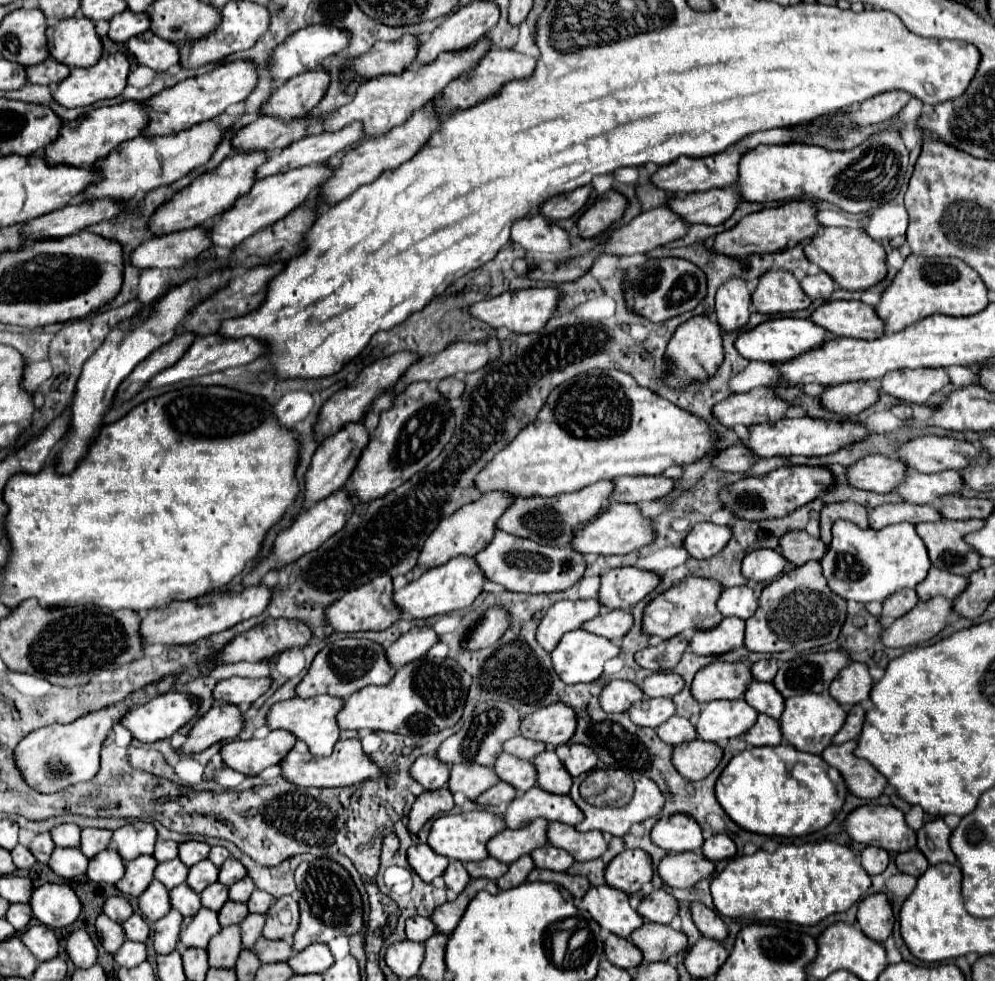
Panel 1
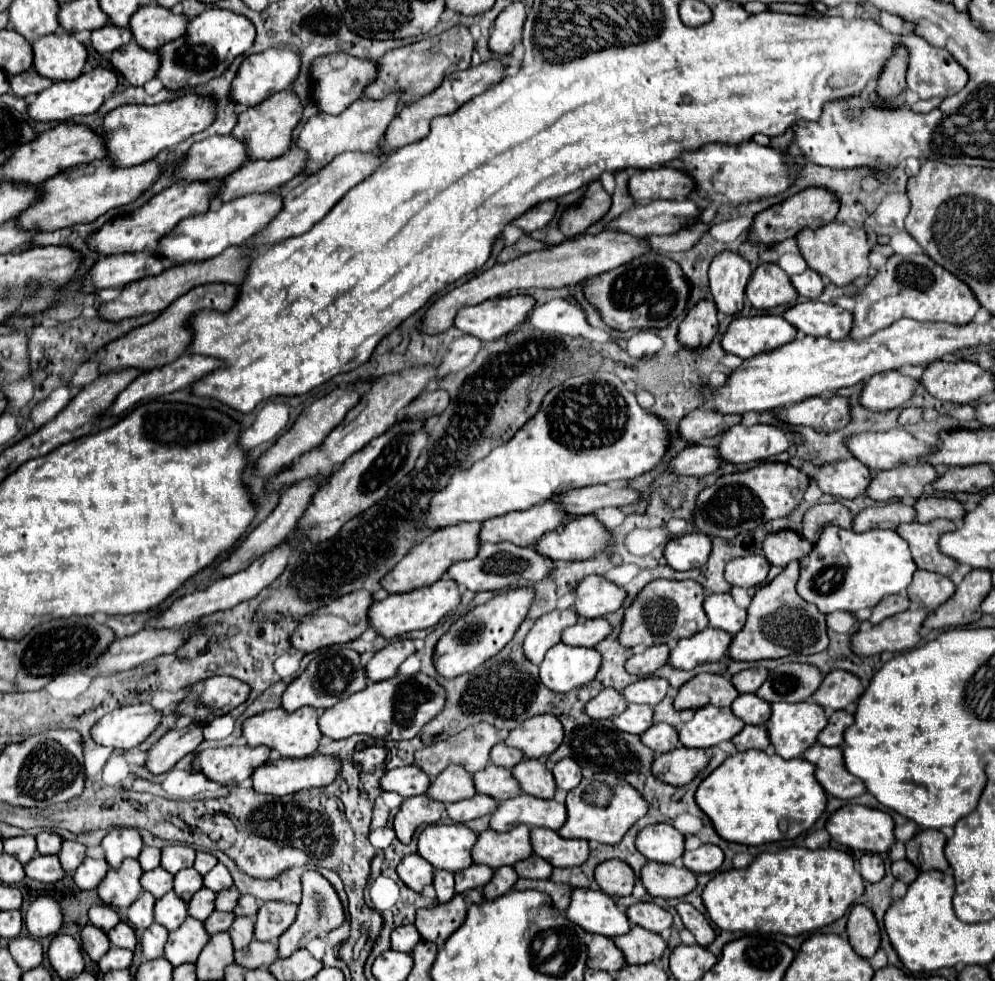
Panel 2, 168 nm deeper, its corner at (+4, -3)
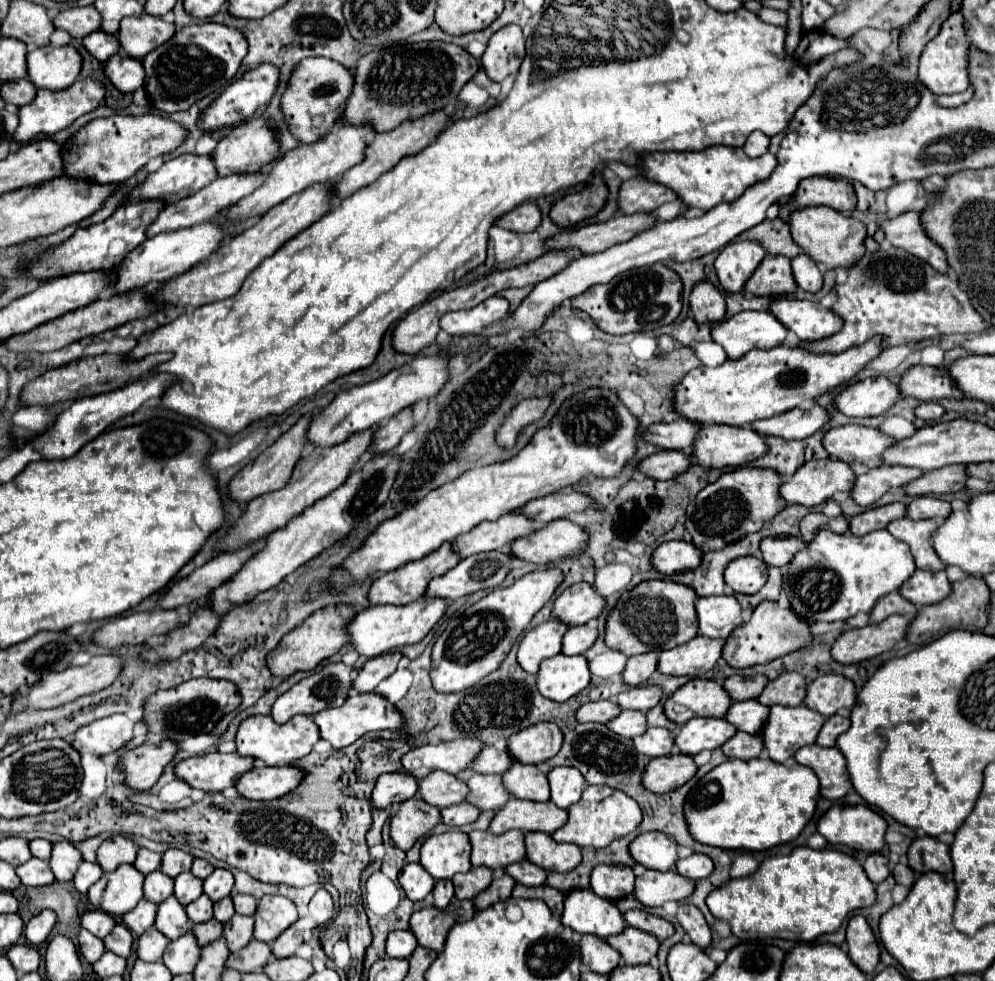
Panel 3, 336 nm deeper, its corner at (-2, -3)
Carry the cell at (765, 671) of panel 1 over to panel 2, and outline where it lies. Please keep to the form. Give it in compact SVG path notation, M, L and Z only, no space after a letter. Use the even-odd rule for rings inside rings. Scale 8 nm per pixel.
M749 668L731 678L731 684L741 692L757 692L757 688L767 680L767 670L765 668Z

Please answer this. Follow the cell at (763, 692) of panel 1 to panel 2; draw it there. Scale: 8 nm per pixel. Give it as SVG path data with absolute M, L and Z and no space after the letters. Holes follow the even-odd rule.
M739 694L739 698L731 704L733 714L751 726L765 726L769 720L771 704L757 698L755 694Z

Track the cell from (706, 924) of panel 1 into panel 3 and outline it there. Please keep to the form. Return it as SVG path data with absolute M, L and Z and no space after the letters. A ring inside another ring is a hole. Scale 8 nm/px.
M681 904L677 918L681 922L681 926L685 928L685 932L689 934L691 942L697 944L699 948L707 948L711 946L711 928L707 924L707 920L703 918L701 910L693 904Z

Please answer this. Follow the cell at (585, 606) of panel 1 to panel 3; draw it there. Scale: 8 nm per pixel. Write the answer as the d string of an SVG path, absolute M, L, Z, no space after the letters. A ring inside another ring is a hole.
M551 618L539 624L537 628L529 630L523 636L517 652L517 660L521 668L531 674L537 674L541 660L561 652L561 640L567 630L569 626L565 622L559 622L559 618Z

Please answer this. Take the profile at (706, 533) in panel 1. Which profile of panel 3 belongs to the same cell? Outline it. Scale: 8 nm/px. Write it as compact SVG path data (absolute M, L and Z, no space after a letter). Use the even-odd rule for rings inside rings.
M675 540L675 542L663 542L653 552L653 568L657 568L661 574L671 576L675 572L683 570L695 570L699 562L703 560L703 552L687 540Z

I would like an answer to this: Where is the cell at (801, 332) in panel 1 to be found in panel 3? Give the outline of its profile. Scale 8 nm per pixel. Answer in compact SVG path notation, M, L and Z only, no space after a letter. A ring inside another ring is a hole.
M739 312L717 324L711 336L721 344L729 358L737 360L753 348L773 348L785 342L787 328L771 312Z

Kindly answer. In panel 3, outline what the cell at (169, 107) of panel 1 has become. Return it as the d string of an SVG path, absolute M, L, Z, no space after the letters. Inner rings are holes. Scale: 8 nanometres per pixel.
M113 114L109 118L97 118L83 126L65 146L63 164L65 174L73 178L87 178L99 184L119 184L131 178L151 158L173 152L187 138L187 128L157 116L157 114Z

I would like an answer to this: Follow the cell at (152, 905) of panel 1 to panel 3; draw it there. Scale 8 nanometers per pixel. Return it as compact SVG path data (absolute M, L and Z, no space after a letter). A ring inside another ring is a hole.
M141 900L131 912L127 912L123 916L125 926L135 932L135 934L143 934L147 928L153 926L155 922L155 914L157 914L157 906L153 906L149 900Z

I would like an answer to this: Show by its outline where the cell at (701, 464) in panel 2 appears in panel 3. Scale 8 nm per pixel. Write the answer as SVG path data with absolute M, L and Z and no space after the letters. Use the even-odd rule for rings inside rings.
M661 450L655 456L649 456L639 464L639 472L657 478L657 480L671 480L683 474L693 466L693 456L689 452L675 452L675 450Z

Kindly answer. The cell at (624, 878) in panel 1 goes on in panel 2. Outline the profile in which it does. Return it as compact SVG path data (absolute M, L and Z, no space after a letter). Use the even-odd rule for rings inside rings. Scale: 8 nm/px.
M605 860L595 868L595 882L599 884L601 892L621 898L633 892L635 874L623 860Z

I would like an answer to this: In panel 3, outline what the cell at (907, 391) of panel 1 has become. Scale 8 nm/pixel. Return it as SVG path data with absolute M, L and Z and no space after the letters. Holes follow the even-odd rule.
M885 376L865 378L845 388L837 398L835 406L845 416L881 416L901 398L899 384Z

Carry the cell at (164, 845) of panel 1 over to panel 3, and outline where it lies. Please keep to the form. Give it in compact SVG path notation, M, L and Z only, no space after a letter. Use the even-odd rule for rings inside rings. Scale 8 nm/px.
M141 848L141 850L137 852L135 868L137 868L139 872L143 872L143 874L149 874L149 872L155 872L155 870L159 870L159 866L161 866L161 854L157 854L157 852L151 852L151 850L145 850L145 848Z

